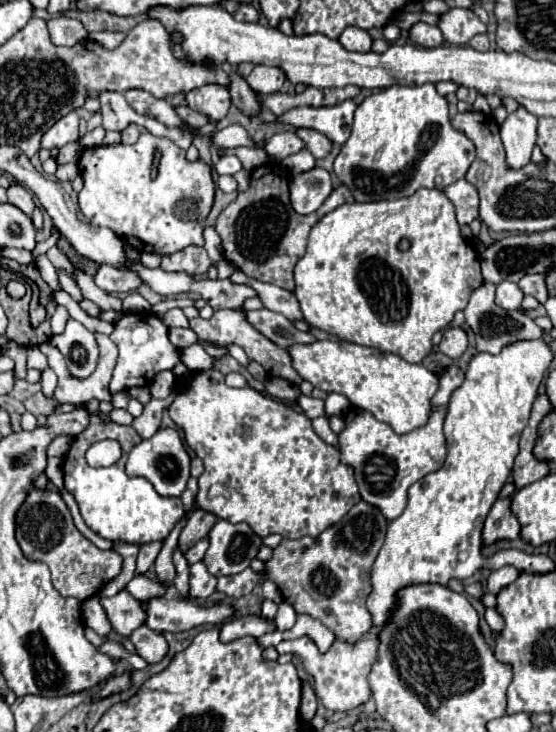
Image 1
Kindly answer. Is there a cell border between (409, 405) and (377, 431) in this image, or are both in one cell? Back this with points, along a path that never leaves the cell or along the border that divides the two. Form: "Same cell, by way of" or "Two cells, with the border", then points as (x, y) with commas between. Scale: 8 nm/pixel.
Two cells, with the border (361, 409), (371, 412), (379, 422), (389, 424), (397, 434), (407, 434), (407, 432), (420, 428), (428, 422), (431, 413), (431, 400), (435, 394)

